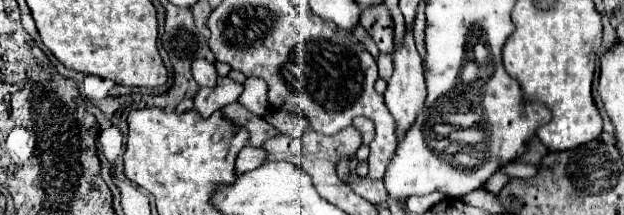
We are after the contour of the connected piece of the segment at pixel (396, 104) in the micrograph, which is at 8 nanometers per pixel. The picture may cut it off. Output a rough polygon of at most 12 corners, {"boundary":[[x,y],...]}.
{"boundary":[[412,27],[394,49],[384,93],[398,139],[424,105],[422,57]]}

